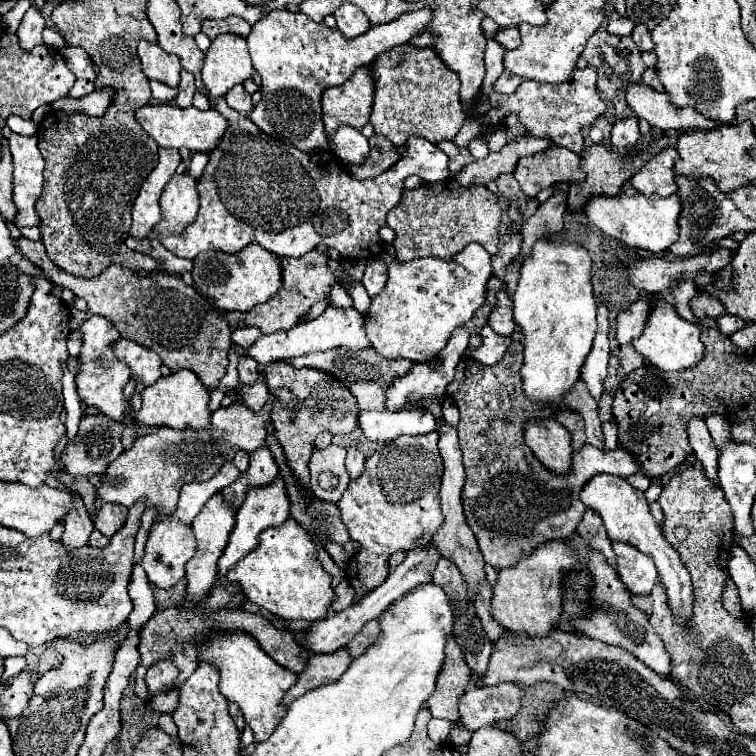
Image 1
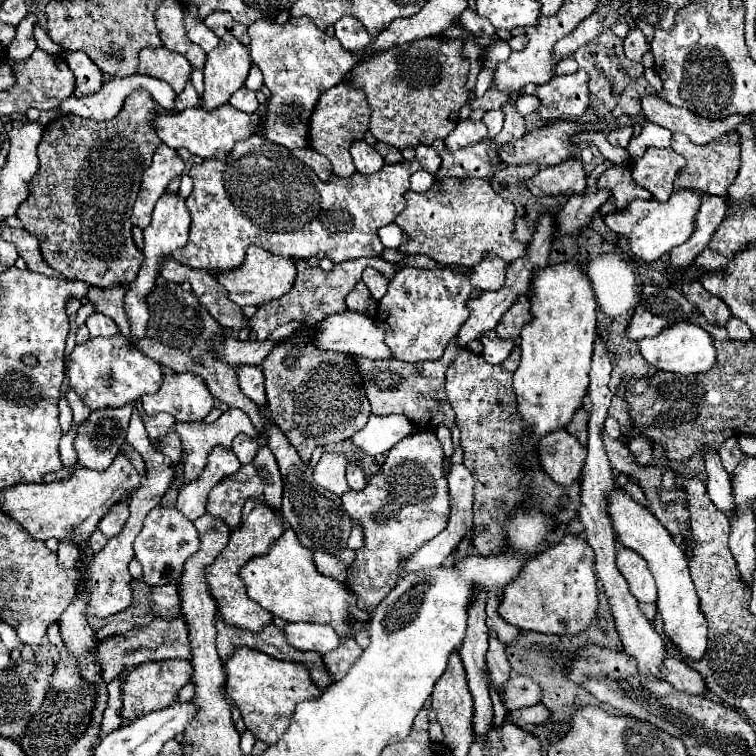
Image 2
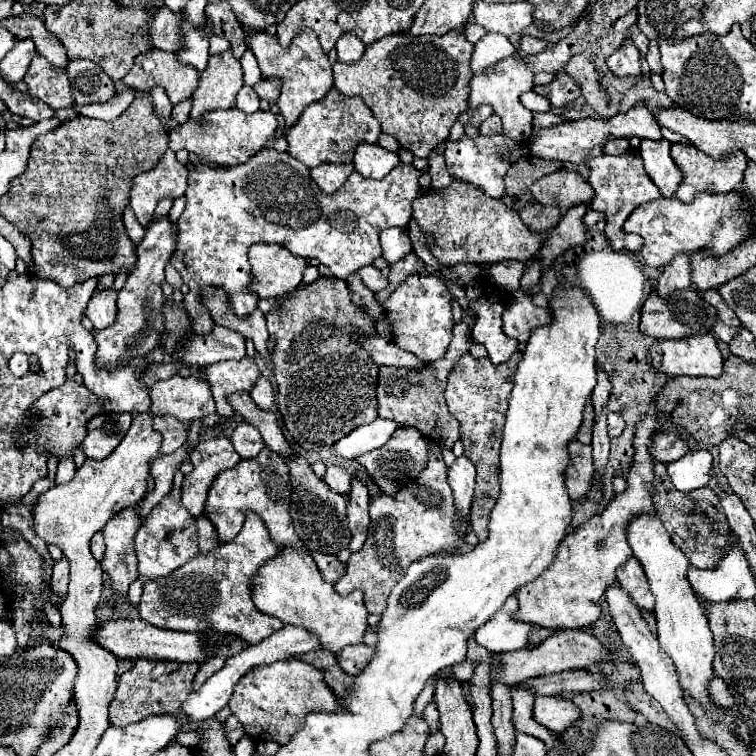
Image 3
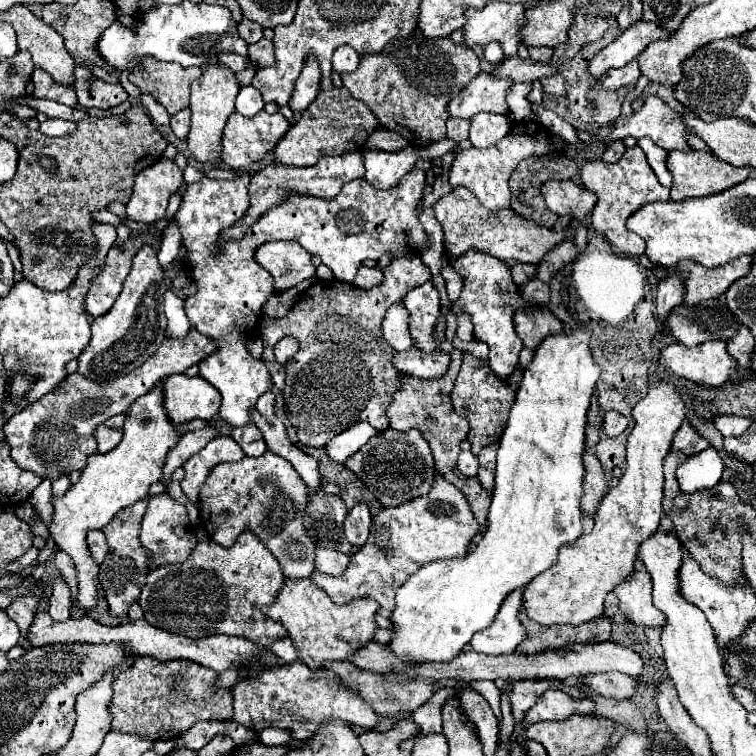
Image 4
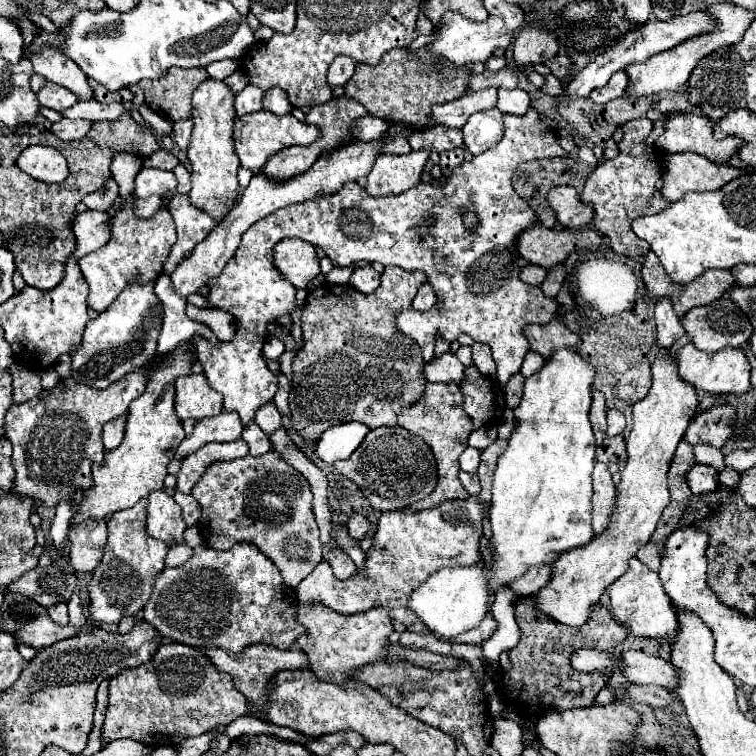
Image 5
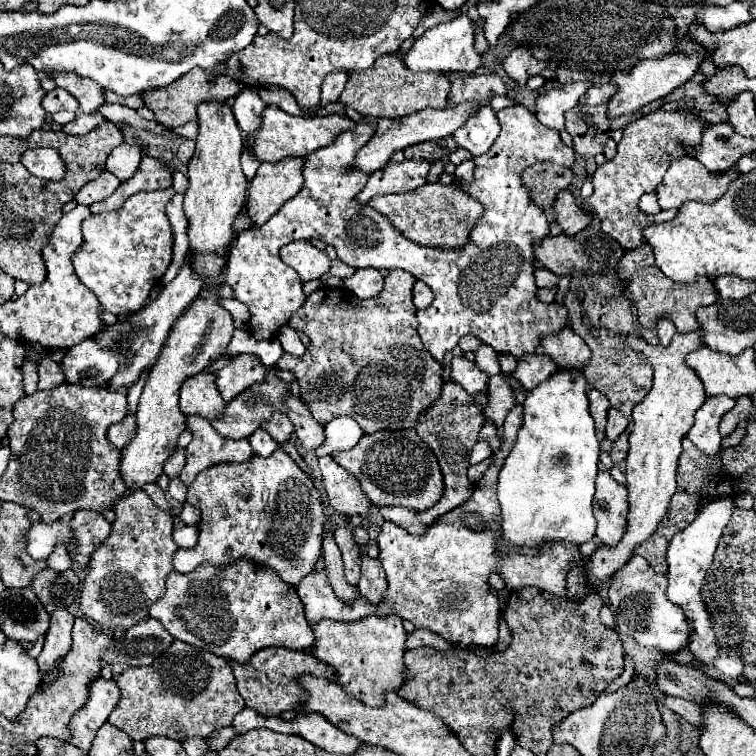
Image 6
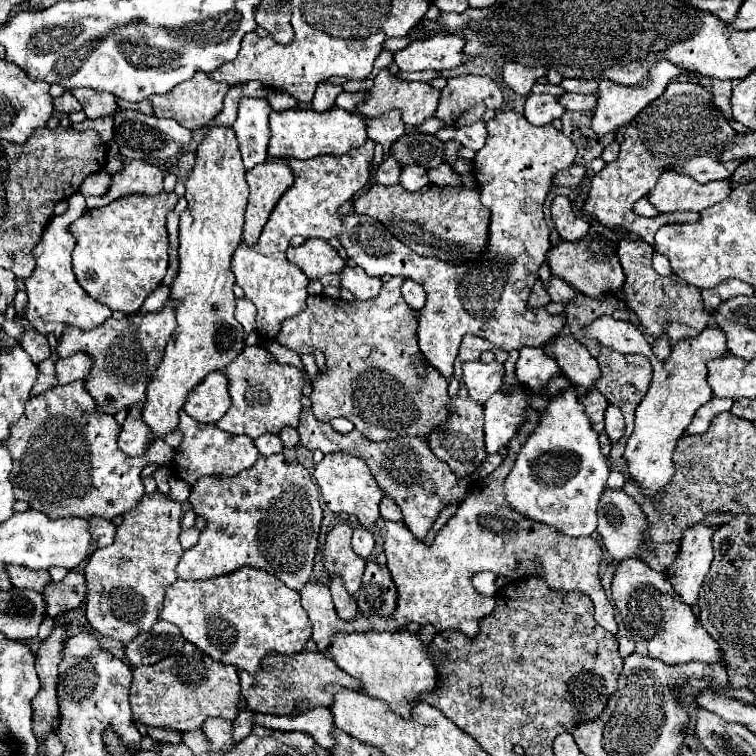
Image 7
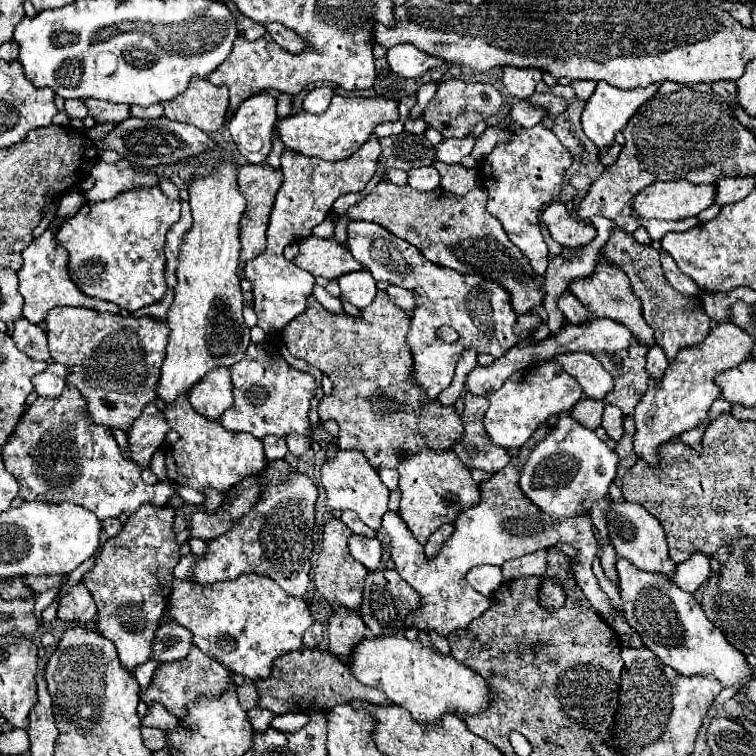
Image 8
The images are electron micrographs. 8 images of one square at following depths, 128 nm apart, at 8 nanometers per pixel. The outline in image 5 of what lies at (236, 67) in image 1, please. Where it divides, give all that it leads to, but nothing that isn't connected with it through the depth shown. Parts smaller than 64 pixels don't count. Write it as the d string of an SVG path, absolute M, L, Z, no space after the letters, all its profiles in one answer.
M208 78L206 82L200 82L194 96L192 96L192 138L188 146L188 160L192 164L192 190L190 200L194 206L208 210L212 218L224 220L224 210L236 202L240 194L238 186L238 158L234 152L234 138L232 138L232 126L234 126L236 110L234 110L234 94L228 88L224 80Z

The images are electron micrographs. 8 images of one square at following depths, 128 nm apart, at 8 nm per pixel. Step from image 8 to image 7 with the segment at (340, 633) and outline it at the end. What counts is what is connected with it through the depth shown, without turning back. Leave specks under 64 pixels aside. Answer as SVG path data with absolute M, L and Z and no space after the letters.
M330 576L328 586L330 586L330 590L332 590L332 598L334 598L334 606L336 606L338 616L344 618L344 620L352 620L352 618L358 614L358 606L356 606L354 596L350 596L350 594L344 590L342 578L340 578L340 576Z

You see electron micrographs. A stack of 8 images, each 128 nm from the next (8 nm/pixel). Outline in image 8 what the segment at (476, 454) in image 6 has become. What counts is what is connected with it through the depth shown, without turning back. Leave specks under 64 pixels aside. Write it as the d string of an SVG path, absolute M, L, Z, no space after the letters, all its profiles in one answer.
M554 360L512 374L500 390L490 396L490 406L484 414L484 428L490 440L500 448L520 448L532 432L550 416L572 410L582 398L582 386L566 374Z

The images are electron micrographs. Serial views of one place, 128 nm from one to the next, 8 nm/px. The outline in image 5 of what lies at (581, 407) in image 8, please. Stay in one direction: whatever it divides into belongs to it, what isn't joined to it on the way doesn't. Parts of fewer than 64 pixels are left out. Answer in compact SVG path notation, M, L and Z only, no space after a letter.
M592 390L590 422L592 422L596 444L600 446L602 440L604 440L604 436L606 436L606 404L604 404L604 394L598 392L598 390Z

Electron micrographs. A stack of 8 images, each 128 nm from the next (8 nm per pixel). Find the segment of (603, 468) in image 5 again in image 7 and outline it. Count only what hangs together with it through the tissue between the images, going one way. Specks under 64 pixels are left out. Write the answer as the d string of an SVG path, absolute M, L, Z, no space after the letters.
M604 488L604 494L600 496L600 502L598 502L598 528L596 530L602 536L602 542L614 560L638 558L640 544L644 542L642 534L646 528L648 528L646 514L642 512L642 508L636 504L632 496L628 496L624 490Z

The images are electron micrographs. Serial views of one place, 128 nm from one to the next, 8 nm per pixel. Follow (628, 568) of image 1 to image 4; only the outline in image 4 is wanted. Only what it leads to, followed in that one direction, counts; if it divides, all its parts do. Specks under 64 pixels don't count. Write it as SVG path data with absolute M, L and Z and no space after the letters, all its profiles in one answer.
M640 560L634 562L632 576L624 578L616 588L620 612L640 626L664 626L664 614L652 604L652 578Z

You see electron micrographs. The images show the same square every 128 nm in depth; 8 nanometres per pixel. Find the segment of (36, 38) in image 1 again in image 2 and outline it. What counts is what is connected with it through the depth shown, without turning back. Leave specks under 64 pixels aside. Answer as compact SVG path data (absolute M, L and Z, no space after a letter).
M26 14L24 20L16 26L16 36L12 40L12 44L8 46L8 56L12 60L26 60L30 58L30 54L36 50L36 40L32 36L34 26L38 24L36 14Z

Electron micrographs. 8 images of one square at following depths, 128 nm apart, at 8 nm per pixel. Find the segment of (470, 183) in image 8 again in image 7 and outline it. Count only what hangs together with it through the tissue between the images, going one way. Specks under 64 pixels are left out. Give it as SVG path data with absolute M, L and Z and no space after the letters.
M442 162L438 168L428 170L428 176L430 176L430 182L436 186L462 186L460 176L450 168L448 162Z

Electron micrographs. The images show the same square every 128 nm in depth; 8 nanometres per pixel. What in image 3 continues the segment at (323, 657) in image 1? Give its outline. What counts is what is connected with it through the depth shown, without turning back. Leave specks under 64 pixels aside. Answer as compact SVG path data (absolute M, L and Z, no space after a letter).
M354 644L354 646L346 646L344 650L340 650L336 654L336 660L340 664L340 668L350 674L350 676L356 676L372 658L374 654L374 648L372 646L366 646L366 644Z

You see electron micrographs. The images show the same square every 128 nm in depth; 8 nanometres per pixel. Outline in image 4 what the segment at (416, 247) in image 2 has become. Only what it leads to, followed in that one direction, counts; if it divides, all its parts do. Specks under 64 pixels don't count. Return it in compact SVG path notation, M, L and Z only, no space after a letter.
M456 186L450 194L440 198L434 204L434 216L442 224L444 252L450 260L460 258L468 250L476 250L482 254L490 254L502 262L538 264L542 256L552 250L552 246L558 246L564 240L564 232L552 232L550 228L542 228L532 220L516 214L514 210L498 210L496 214L484 210L478 198L464 186Z

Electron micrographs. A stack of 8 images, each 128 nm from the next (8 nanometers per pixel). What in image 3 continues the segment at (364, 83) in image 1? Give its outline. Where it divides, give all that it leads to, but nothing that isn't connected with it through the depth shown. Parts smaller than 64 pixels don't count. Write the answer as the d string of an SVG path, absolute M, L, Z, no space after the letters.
M332 88L322 100L310 104L300 120L288 130L288 152L306 164L308 168L314 168L322 162L332 164L344 164L352 162L354 150L358 144L374 144L380 136L380 124L370 112L370 108L360 98L350 98L340 94L336 88Z

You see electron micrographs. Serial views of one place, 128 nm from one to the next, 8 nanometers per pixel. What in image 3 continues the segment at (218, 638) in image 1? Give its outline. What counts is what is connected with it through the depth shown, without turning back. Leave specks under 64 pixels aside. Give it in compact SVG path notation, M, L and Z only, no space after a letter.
M280 660L248 670L234 686L228 708L238 716L246 734L254 742L272 740L278 744L286 744L304 724L304 716L308 714L308 710L336 712L336 700L336 694L328 690L328 686L324 686L320 670L316 670L312 664L304 664L300 660Z

